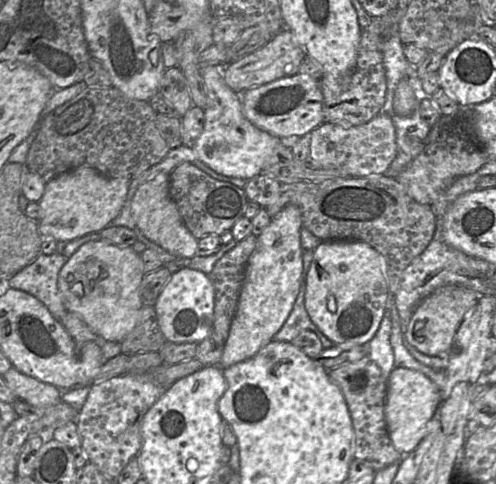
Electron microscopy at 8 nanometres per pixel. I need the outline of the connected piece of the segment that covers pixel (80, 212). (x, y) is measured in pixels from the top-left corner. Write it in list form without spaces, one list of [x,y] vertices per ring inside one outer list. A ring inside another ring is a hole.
[[[88,165],[54,177],[46,183],[39,201],[41,218],[38,227],[41,235],[52,236],[58,242],[68,242],[87,234],[101,232],[121,212],[130,181],[122,177],[104,176]]]

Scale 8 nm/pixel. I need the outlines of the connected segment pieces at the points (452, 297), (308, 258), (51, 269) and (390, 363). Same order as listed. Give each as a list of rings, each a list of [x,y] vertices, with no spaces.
[[[447,285],[437,289],[415,308],[404,333],[406,341],[425,355],[447,355],[454,347],[455,335],[461,322],[467,312],[477,304],[479,296],[470,288],[456,285]]]
[[[304,250],[303,252],[303,271],[298,296],[289,317],[279,332],[273,337],[273,340],[291,342],[301,331],[310,330],[318,336],[324,349],[327,349],[333,347],[335,344],[317,328],[310,319],[305,308],[306,279],[313,259],[313,254],[314,250]]]
[[[58,251],[50,255],[40,253],[32,263],[9,278],[9,286],[31,294],[60,320],[68,310],[58,287],[58,277],[67,260]]]
[[[389,311],[385,312],[379,329],[368,343],[368,355],[380,367],[388,378],[395,366],[394,352],[391,346],[392,322]]]

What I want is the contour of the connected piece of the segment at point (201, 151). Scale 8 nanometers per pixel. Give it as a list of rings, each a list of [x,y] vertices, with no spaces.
[[[220,67],[203,68],[201,76],[207,95],[205,125],[193,149],[202,162],[219,174],[248,180],[260,175],[281,139],[259,129],[246,118],[240,95],[226,85]]]

